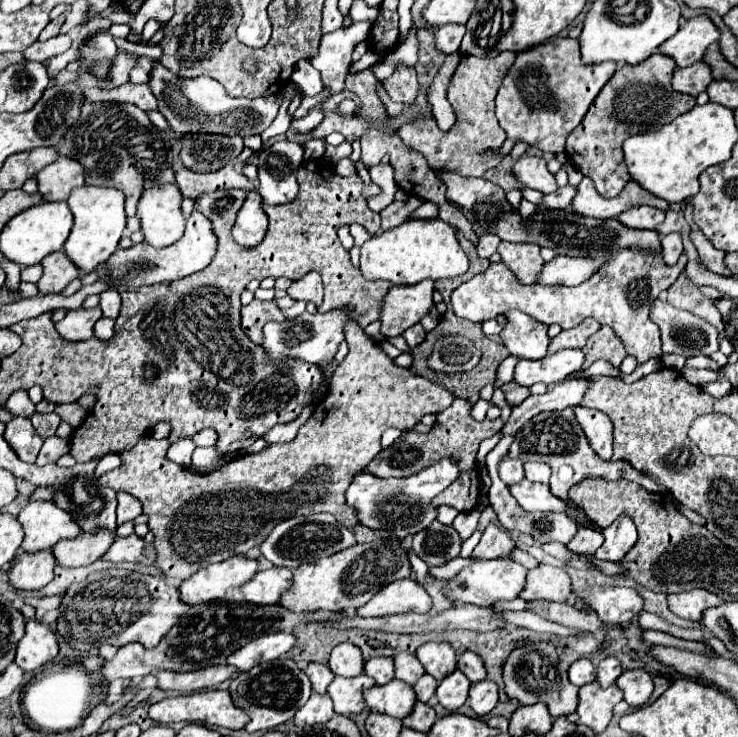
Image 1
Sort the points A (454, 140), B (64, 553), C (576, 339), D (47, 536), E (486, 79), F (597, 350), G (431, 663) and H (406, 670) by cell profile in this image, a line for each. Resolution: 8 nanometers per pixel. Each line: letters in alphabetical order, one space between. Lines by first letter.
A E
B
C
D
F
G
H

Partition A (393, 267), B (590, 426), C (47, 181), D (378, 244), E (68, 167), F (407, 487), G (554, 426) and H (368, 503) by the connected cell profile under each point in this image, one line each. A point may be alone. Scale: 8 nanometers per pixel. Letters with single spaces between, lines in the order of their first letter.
A D
B
C E
F H
G

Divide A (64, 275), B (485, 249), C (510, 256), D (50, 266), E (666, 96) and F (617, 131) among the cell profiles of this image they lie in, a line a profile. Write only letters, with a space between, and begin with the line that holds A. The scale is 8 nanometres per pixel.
A D
B
C
E F

